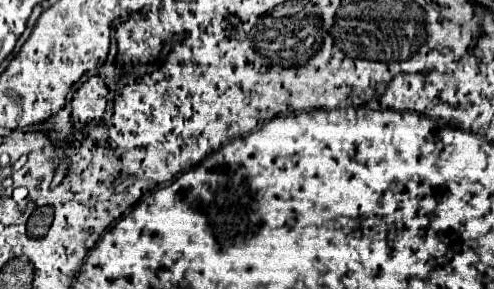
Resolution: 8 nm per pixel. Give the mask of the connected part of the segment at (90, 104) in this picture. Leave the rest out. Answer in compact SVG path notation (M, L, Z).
M101 76L89 78L89 82L85 82L73 96L71 106L73 106L73 116L79 120L87 120L87 122L99 122L105 116L105 108L107 108L107 86L103 84Z

